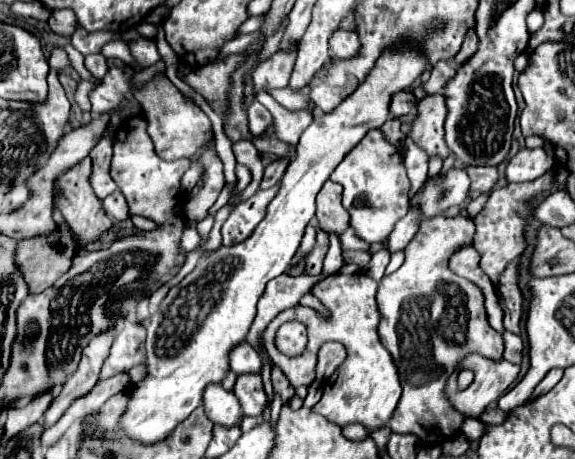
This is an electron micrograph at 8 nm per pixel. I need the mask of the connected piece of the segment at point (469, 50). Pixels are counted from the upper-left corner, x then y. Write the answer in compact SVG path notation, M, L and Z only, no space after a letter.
M470 29L468 35L466 35L466 39L464 39L464 43L462 43L462 49L460 49L458 55L454 57L456 63L458 63L458 65L464 65L464 63L476 53L476 49L478 49L478 37L476 37L474 29Z

